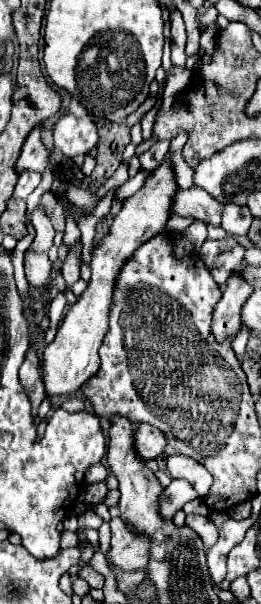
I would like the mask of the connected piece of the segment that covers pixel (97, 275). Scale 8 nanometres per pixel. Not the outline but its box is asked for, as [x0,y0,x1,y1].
[42,152,178,396]

